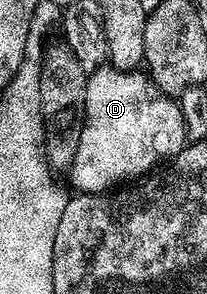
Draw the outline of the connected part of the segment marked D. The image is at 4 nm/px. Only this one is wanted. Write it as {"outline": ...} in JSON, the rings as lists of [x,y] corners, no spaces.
{"outline":[[[110,63],[100,65],[87,78],[87,85],[84,87],[81,124],[78,126],[77,132],[76,153],[72,157],[69,172],[71,172],[72,190],[78,191],[80,194],[103,195],[122,186],[124,182],[134,182],[136,179],[150,174],[159,165],[158,161],[163,163],[176,157],[187,141],[187,132],[178,100],[174,96],[162,93],[146,72],[127,72],[115,69]]]}

